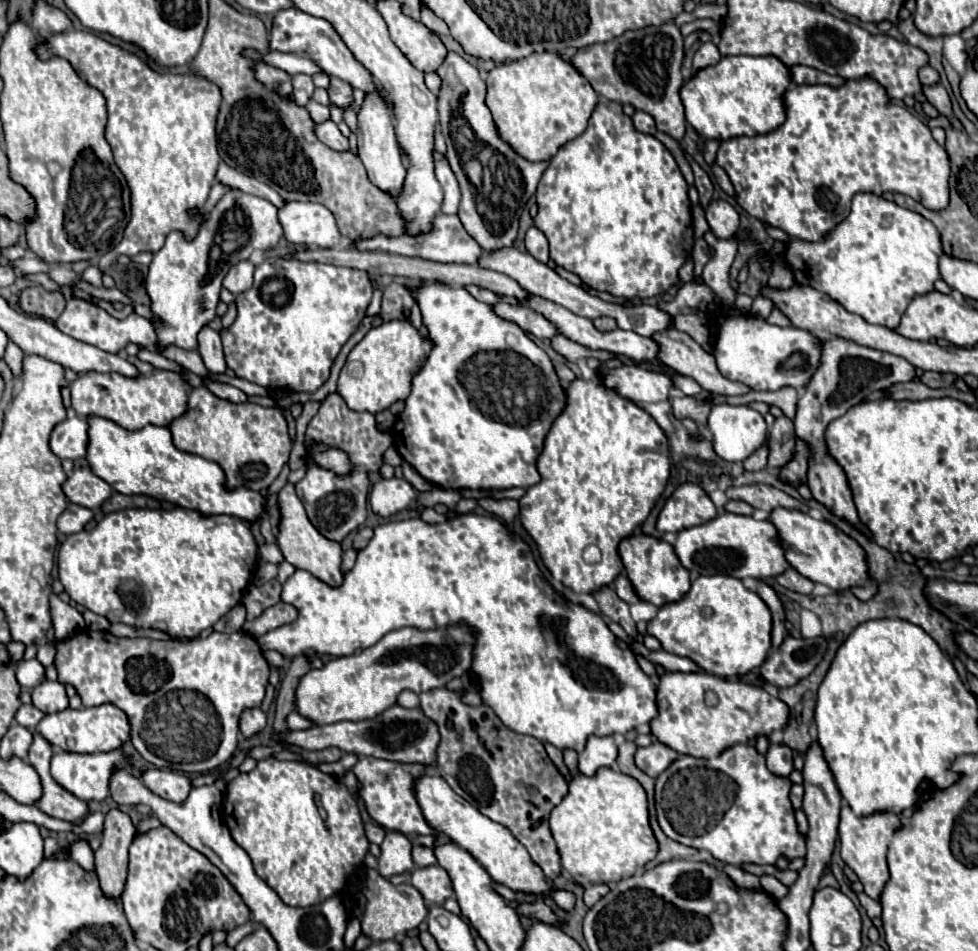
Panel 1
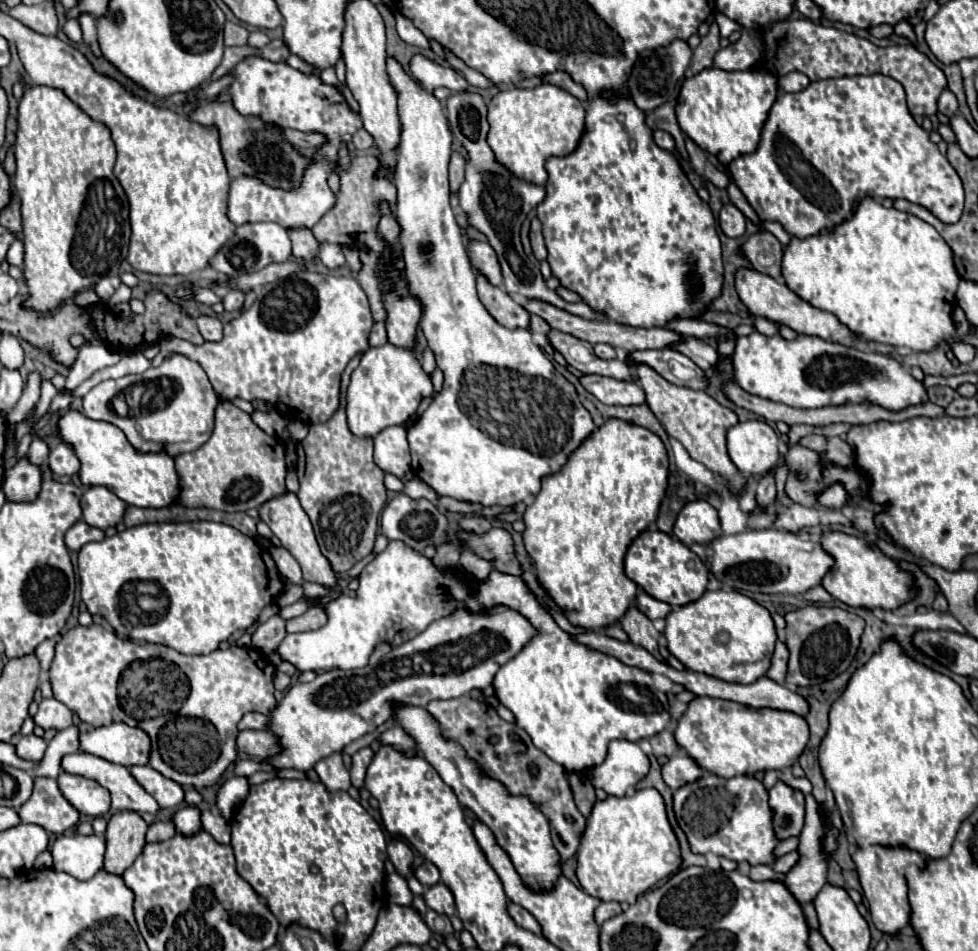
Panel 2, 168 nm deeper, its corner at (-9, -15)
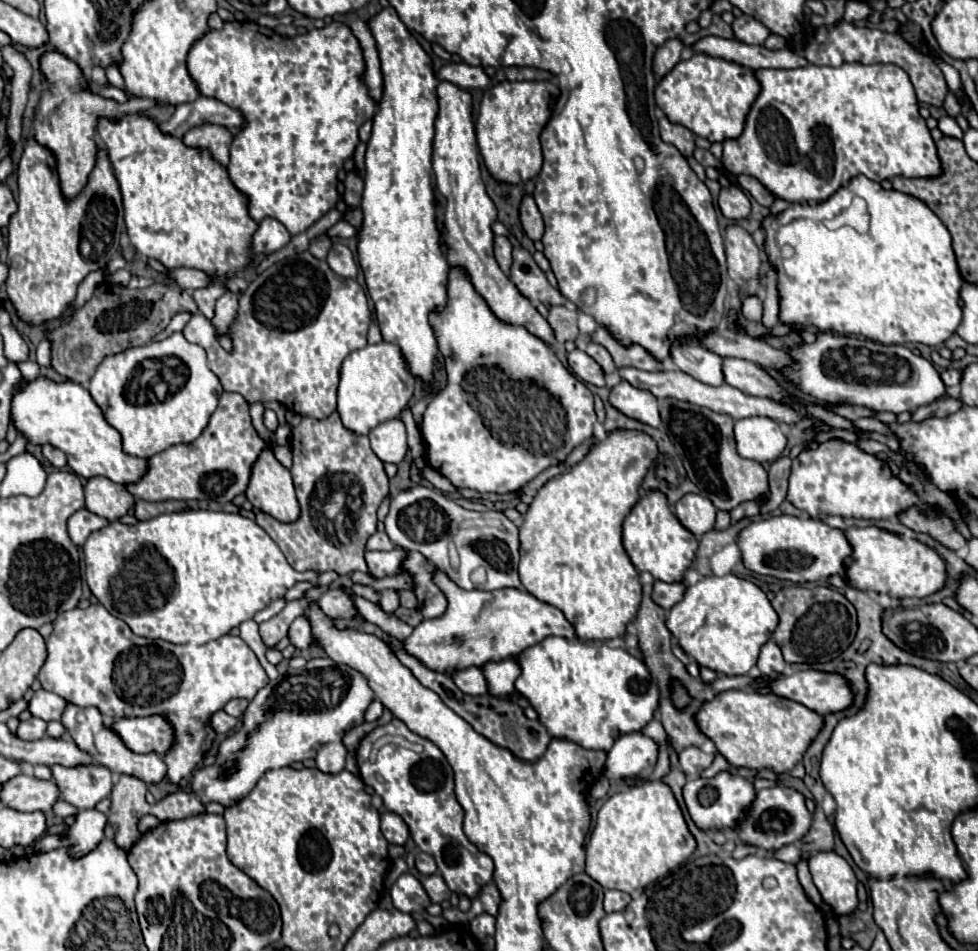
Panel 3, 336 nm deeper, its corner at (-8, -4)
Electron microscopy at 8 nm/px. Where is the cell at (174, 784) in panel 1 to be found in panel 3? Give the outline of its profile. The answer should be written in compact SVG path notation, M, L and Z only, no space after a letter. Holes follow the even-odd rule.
M68 705L64 715L62 715L62 725L68 729L68 735L70 739L84 751L88 751L96 763L108 767L112 773L124 773L124 775L130 775L130 777L138 777L140 781L144 781L146 785L154 785L154 783L160 783L164 777L166 777L166 765L164 761L160 759L160 755L156 753L150 753L150 755L138 755L138 753L132 753L122 741L120 737L110 731L106 725L104 725L104 719L100 715L98 709L94 707L78 707L78 705Z

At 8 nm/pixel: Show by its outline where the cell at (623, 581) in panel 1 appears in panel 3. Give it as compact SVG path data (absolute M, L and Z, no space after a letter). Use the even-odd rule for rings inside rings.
M654 581L652 597L654 603L658 603L664 609L670 609L674 603L678 603L684 595L684 583L664 583L664 581Z

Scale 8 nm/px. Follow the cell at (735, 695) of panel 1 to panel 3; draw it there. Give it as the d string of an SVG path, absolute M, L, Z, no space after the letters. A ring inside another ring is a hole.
M754 691L718 693L702 705L696 713L696 721L730 767L770 767L776 773L788 773L802 759L808 745L822 729L822 717L812 709L772 693L762 695Z

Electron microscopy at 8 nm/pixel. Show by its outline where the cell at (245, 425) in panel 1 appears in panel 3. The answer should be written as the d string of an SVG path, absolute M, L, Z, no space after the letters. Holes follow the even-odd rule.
M222 393L218 409L204 433L188 445L174 445L150 457L144 479L134 485L126 485L126 489L144 501L216 499L226 503L246 491L254 461L258 461L264 449L268 449L268 445L252 425L248 401L238 393Z

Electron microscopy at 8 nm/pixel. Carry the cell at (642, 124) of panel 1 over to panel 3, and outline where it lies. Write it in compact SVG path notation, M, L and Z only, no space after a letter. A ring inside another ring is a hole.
M662 117L660 119L660 137L674 145L684 157L690 157L692 151L694 151L694 139L692 139L692 131L682 127L682 125L676 125L672 123L668 117Z

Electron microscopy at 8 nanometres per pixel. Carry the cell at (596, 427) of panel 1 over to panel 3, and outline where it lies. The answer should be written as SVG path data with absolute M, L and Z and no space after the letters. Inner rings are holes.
M614 429L604 441L592 445L586 457L562 475L552 477L532 499L524 525L520 527L520 581L522 587L544 603L560 609L574 625L582 641L606 641L624 635L626 625L636 617L642 587L638 571L622 547L622 521L640 499L640 485L660 455L658 443L644 431Z

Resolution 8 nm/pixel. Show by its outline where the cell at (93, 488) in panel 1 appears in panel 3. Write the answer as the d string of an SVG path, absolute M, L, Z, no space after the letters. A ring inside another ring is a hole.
M108 477L88 479L84 493L86 509L108 521L120 519L134 505L134 497L130 495L130 491L124 485L112 483Z

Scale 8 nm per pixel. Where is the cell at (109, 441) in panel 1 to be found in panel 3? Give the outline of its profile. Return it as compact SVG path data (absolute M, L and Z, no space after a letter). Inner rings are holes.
M38 377L36 381L28 383L26 387L18 387L16 395L12 397L12 421L16 425L16 429L20 433L24 433L24 437L30 441L30 443L50 443L58 449L62 449L68 457L68 465L70 469L80 475L80 477L96 477L96 475L102 475L102 477L108 477L110 481L114 483L120 483L120 485L130 485L130 483L138 483L144 475L146 475L146 461L144 457L134 457L134 455L128 455L124 453L122 449L122 437L120 433L106 421L102 409L92 401L90 393L80 387L78 383L72 383L72 381L66 381L66 383L54 383L54 381L48 381L44 377Z

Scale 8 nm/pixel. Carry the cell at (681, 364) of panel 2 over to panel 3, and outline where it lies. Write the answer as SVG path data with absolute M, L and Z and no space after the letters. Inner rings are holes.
M674 345L670 347L672 363L690 377L706 383L706 385L722 385L722 357L710 353L704 347L684 347Z

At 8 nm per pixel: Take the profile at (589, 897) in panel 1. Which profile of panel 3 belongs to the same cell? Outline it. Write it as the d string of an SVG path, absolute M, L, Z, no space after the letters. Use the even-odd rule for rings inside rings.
M606 891L604 893L604 911L606 913L622 911L628 903L630 903L630 895L628 893L622 893L622 891Z

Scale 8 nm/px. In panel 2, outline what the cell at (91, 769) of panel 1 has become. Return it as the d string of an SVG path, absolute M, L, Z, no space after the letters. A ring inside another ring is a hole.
M61 772L57 778L57 784L67 798L67 802L79 812L87 816L103 816L109 812L111 796L107 788L95 784L93 780L87 780L83 776L73 776L67 772Z

